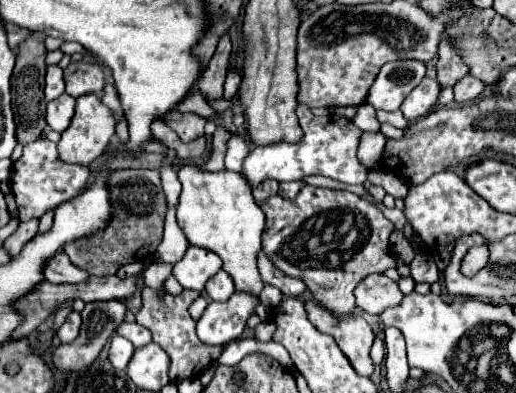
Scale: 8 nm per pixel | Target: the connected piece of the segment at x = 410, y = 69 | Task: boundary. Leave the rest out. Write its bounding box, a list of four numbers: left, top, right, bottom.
[366,61,426,111]

